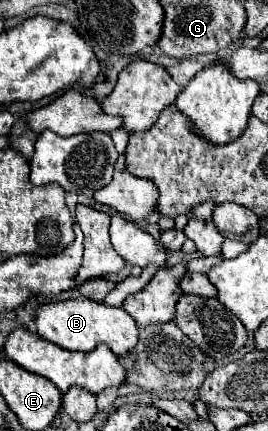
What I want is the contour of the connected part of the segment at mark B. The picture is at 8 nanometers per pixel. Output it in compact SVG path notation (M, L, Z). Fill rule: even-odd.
M91 297L43 303L35 311L35 325L43 339L71 351L91 351L97 343L105 343L115 355L125 355L137 343L135 319L123 307L109 307Z

